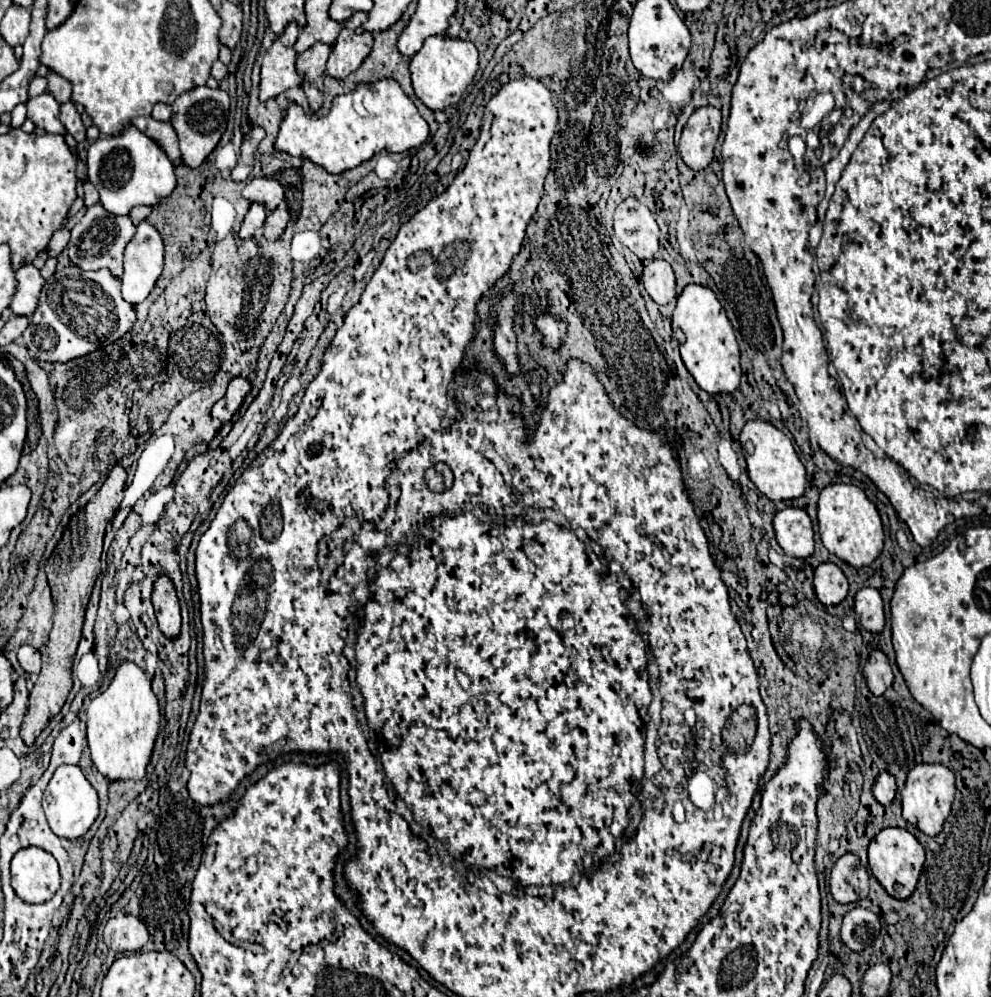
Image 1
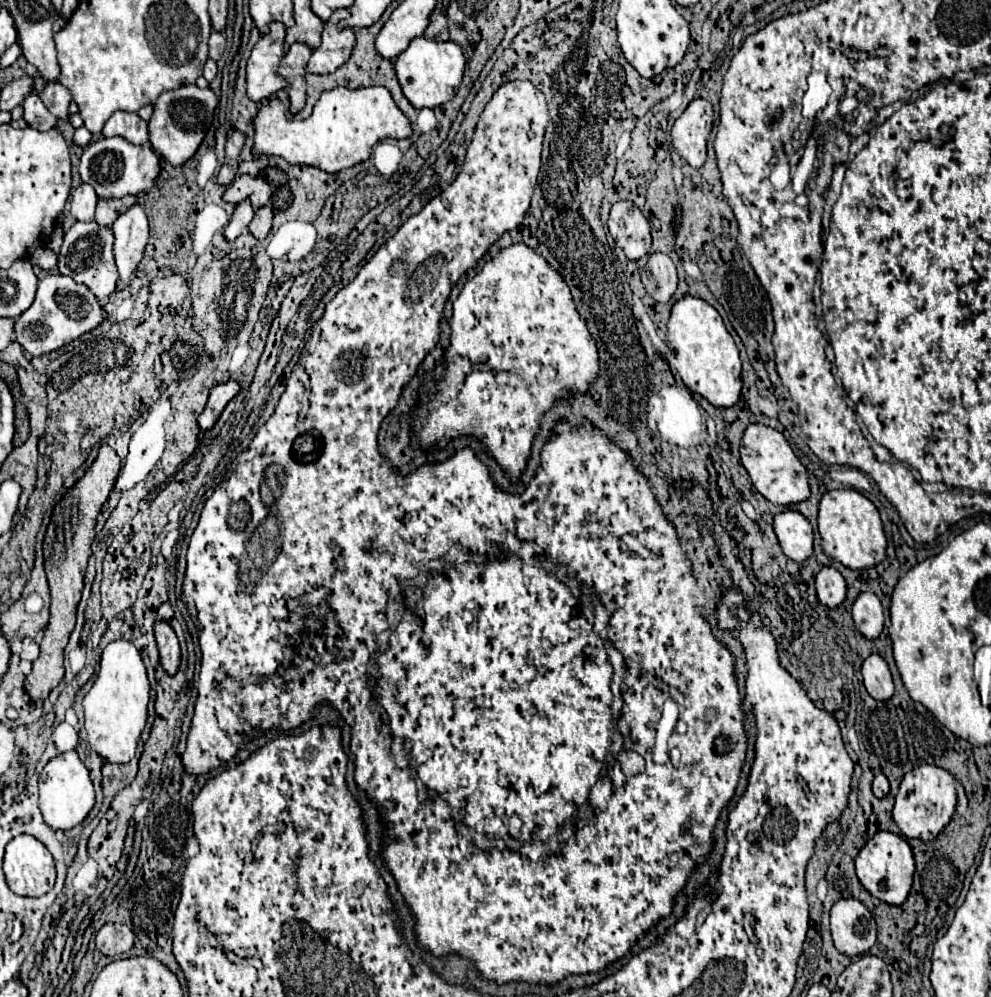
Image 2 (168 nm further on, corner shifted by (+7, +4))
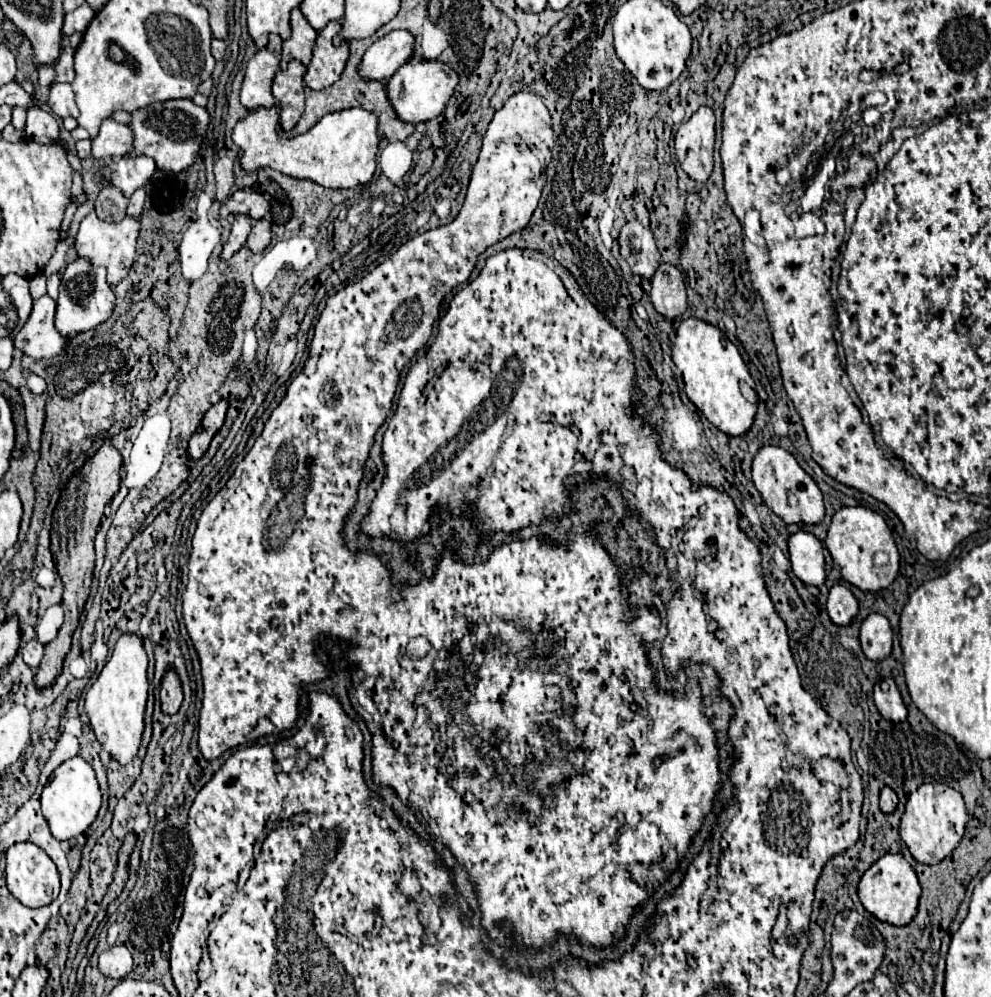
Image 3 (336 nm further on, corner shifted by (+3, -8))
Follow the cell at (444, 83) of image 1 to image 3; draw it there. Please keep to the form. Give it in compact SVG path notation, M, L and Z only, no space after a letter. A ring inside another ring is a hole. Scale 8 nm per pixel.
M410 59L392 75L392 79L386 83L386 91L398 117L402 117L402 121L416 125L442 115L458 83L460 83L460 75L450 65L440 61L428 61L428 59Z

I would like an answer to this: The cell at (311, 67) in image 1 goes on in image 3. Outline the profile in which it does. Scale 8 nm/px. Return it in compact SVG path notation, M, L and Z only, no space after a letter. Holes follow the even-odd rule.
M290 61L286 71L276 73L272 93L280 101L280 125L290 131L302 117L304 111L304 75L306 67L300 61Z

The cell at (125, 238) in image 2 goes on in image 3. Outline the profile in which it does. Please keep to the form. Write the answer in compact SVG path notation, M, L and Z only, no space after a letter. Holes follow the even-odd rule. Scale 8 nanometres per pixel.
M138 189L138 191L130 197L128 215L134 217L136 221L140 221L140 215L142 215L142 211L144 211L144 203L146 203L146 193L144 193L144 189Z

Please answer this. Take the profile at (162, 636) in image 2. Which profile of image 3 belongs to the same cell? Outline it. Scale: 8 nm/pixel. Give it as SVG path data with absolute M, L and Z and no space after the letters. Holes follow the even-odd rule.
M170 667L162 679L160 687L160 701L162 701L162 711L164 713L176 713L182 703L182 683L178 679L178 673L174 667Z

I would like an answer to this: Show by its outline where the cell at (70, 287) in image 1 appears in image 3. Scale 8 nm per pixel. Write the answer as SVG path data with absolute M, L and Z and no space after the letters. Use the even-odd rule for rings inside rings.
M48 295L36 299L26 325L14 337L14 345L32 359L52 359L60 355L68 345L68 337L58 333L54 315L56 299Z

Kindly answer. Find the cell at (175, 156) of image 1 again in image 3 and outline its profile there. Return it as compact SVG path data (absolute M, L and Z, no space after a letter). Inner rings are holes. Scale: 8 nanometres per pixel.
M106 119L100 125L98 137L92 139L92 155L96 159L124 157L126 153L132 151L132 143L134 143L134 133L128 125L116 123L114 119Z

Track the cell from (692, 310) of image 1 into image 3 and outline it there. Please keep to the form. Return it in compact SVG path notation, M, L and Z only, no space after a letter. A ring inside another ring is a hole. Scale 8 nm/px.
M696 317L684 319L672 345L672 361L684 377L684 391L688 399L706 415L712 425L734 437L744 435L750 429L756 415L756 405L744 399L740 393L740 381L744 379L752 385L752 379L736 345L716 325Z

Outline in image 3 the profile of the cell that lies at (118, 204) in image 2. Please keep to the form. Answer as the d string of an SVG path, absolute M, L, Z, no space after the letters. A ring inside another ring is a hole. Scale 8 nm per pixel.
M104 187L96 197L96 215L102 221L108 223L122 221L126 217L126 207L128 207L128 199L116 187Z

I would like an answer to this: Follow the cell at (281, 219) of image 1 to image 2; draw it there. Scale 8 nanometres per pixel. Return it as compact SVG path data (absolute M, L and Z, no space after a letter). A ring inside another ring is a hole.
M262 207L254 213L254 219L248 225L250 233L258 239L264 241L272 229L272 207Z

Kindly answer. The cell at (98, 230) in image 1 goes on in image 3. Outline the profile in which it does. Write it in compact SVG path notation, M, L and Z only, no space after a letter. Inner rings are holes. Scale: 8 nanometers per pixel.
M76 257L66 265L60 285L58 313L56 313L56 325L60 333L66 333L66 337L74 337L80 331L96 327L98 323L106 321L112 315L114 305L116 305L116 293L114 285L108 285L106 281L106 267L94 267L86 257Z

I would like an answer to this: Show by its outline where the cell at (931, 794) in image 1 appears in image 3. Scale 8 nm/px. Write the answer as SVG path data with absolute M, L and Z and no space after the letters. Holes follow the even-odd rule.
M920 785L906 803L906 811L900 821L900 837L908 845L912 857L920 863L938 863L948 857L964 835L968 813L964 809L962 795L948 785Z

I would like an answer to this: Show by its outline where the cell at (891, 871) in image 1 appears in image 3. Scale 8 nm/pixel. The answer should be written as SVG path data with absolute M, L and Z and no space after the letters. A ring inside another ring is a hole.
M886 853L876 863L872 863L870 869L862 875L858 883L858 895L864 909L870 911L880 921L886 921L892 925L906 925L916 915L920 885L914 869L900 853Z

